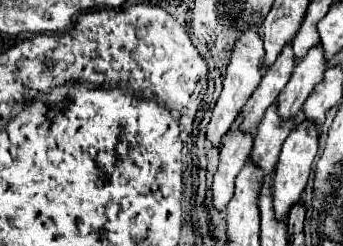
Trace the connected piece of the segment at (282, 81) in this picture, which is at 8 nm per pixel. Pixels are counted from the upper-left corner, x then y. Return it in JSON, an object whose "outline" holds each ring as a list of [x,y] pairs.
{"outline":[[[286,46],[280,52],[278,60],[270,66],[270,70],[260,80],[258,90],[254,90],[254,94],[242,108],[242,124],[240,124],[242,132],[254,136],[264,112],[268,110],[268,106],[272,106],[278,100],[282,88],[288,84],[292,70],[294,70],[294,54],[292,48]]]}

